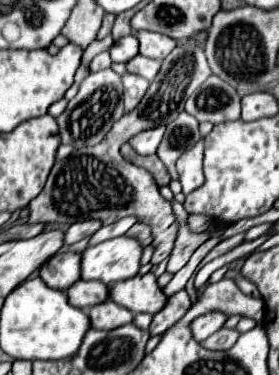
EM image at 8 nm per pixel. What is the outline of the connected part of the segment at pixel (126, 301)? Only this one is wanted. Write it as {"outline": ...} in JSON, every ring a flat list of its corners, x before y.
{"outline":[[154,273,134,275,130,281,118,281,110,285,110,299,120,307,126,307,134,315,154,315,166,305,166,297,158,287]]}

